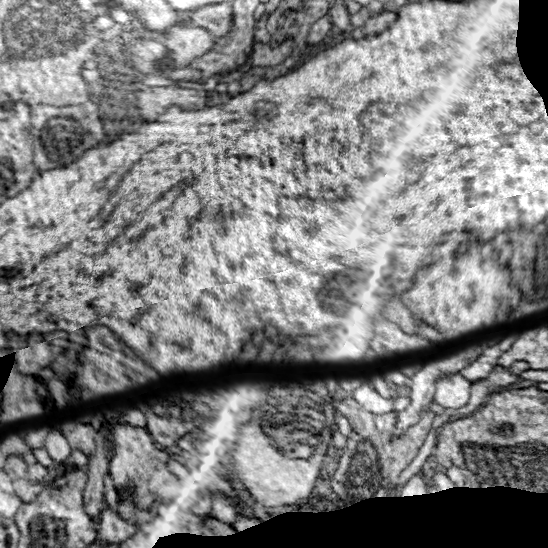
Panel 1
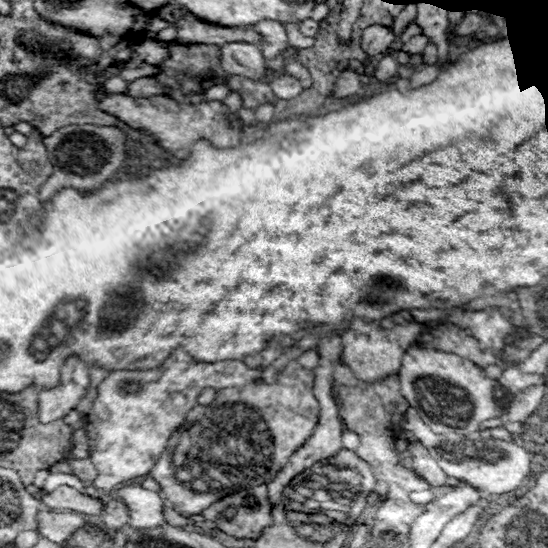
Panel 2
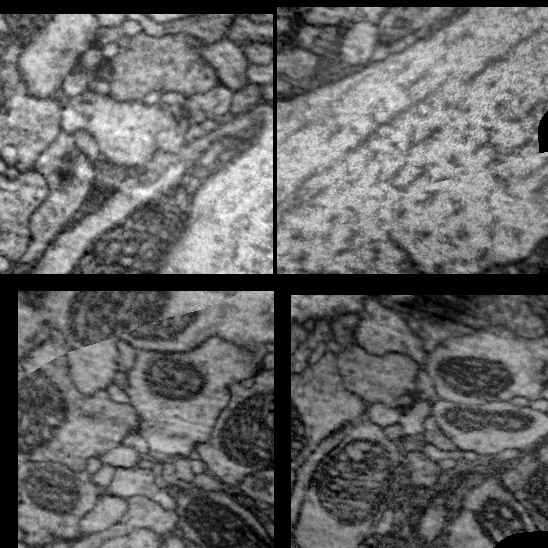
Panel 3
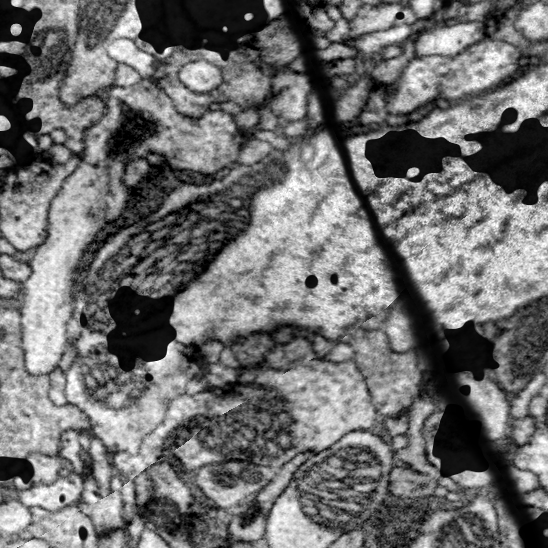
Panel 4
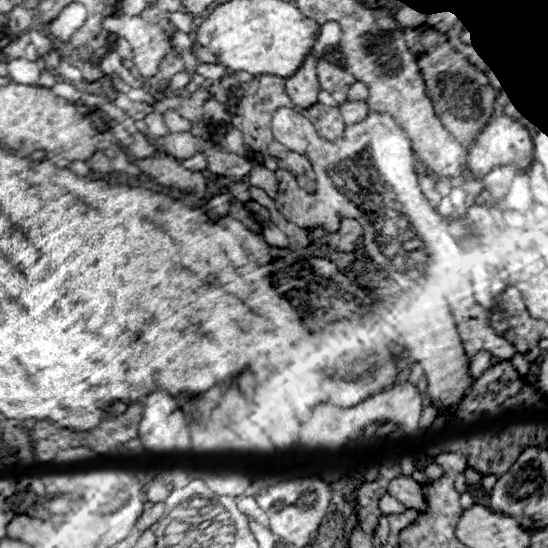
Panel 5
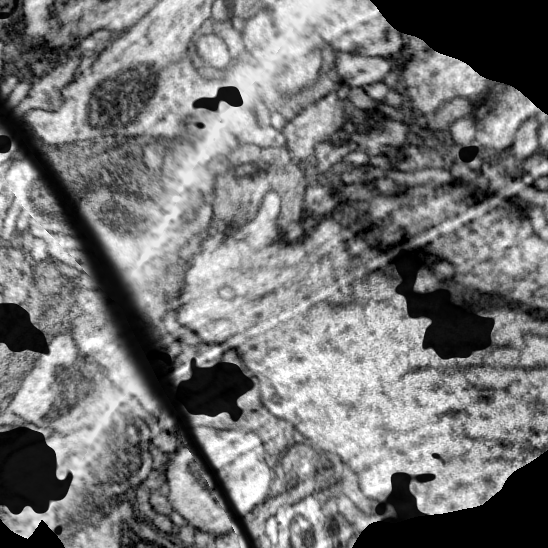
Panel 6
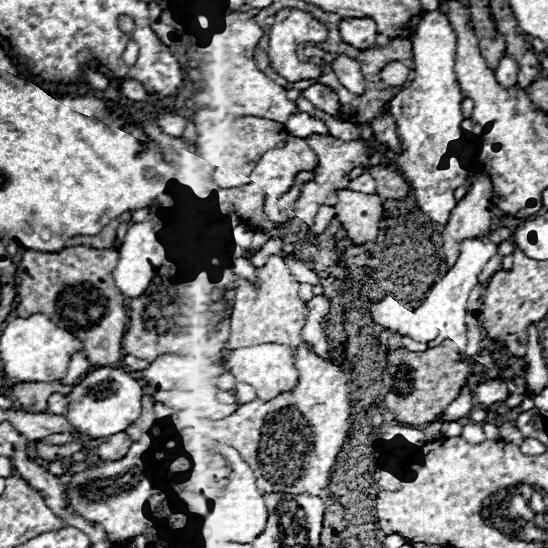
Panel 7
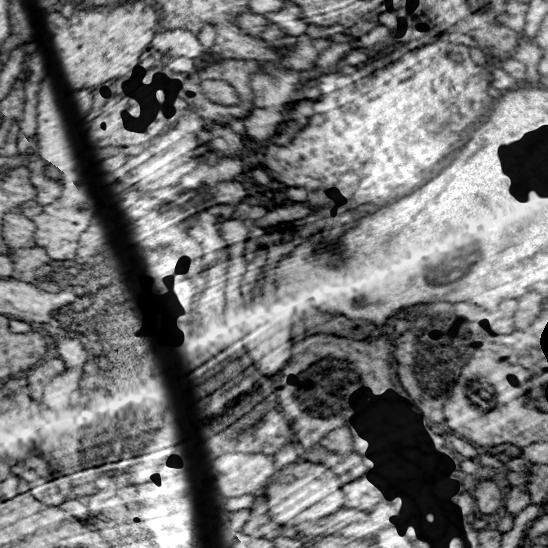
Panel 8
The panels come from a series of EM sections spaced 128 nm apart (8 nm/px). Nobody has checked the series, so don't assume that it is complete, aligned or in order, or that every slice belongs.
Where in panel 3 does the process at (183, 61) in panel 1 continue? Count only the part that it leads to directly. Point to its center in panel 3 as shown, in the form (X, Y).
(227, 58)

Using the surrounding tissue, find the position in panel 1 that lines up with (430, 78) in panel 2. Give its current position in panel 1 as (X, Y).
(384, 34)

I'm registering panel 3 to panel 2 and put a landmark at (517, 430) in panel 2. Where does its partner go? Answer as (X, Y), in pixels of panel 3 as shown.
(543, 397)

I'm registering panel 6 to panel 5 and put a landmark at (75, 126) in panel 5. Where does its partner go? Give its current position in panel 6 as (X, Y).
(454, 217)

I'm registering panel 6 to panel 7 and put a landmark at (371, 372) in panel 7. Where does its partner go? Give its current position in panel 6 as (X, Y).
(63, 281)

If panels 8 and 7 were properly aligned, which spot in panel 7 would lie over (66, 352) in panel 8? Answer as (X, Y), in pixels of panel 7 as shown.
(454, 305)

